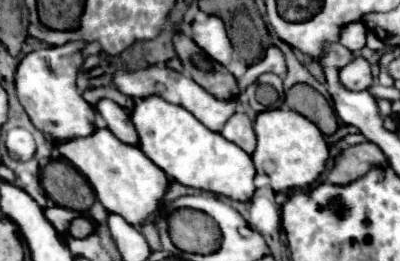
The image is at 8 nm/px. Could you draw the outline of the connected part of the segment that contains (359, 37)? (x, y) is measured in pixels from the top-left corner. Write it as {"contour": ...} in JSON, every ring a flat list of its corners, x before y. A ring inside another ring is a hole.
{"contour":[[356,21,356,23,350,23,342,29,342,35,340,35,340,43,348,49,352,49,354,53,358,53,364,45,366,45,366,33,368,33,368,27,364,27,362,21]]}

